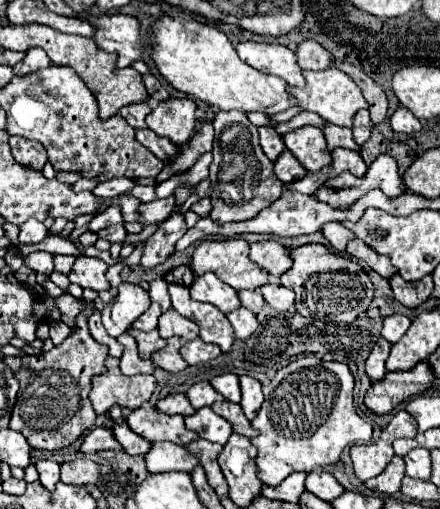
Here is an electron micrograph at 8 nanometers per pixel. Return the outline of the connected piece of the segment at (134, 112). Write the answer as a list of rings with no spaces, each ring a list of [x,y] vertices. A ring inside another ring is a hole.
[[[134,103],[128,107],[120,109],[120,115],[128,121],[128,125],[132,125],[134,129],[146,129],[146,115],[150,113],[148,103]]]

